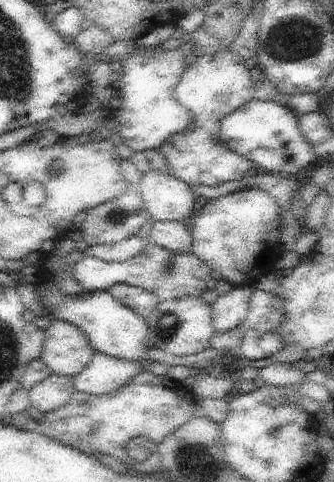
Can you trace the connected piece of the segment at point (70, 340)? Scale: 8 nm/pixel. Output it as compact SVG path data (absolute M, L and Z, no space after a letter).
M53 318L52 324L45 330L46 342L41 359L50 367L51 373L70 378L78 376L96 355L88 337L72 323Z

